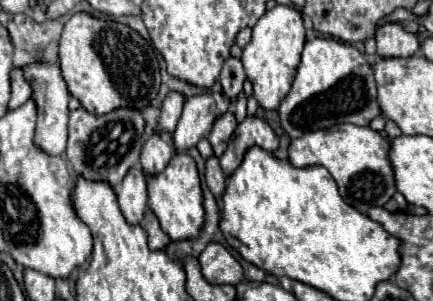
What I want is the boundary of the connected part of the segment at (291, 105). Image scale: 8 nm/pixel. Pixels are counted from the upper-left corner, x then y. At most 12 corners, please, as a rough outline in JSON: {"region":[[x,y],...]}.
{"region":[[308,40],[278,112],[290,138],[382,114],[350,44]]}

